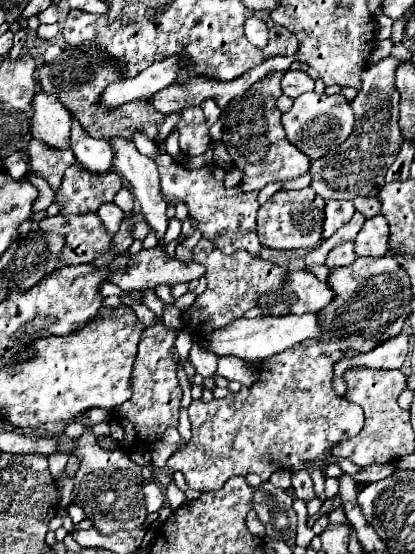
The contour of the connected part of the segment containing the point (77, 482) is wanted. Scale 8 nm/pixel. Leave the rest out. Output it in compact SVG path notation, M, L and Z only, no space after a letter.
M90 410L84 414L90 424L86 424L86 432L74 440L74 454L82 460L80 470L74 476L74 490L72 490L72 502L80 504L86 514L92 516L94 528L98 528L102 534L114 534L116 530L134 530L138 526L146 524L146 508L144 508L144 478L142 468L130 460L126 452L106 452L98 446L92 426L98 422L110 420L110 412L106 410Z

